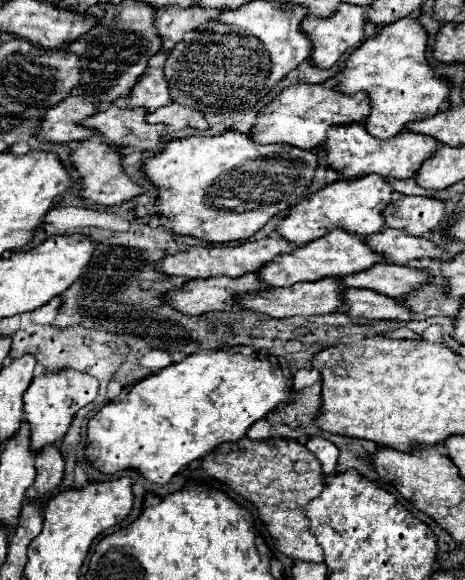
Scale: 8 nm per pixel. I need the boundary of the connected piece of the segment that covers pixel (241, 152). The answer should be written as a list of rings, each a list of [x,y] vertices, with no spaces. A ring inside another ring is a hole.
[[[228,130],[228,132],[218,134],[218,136],[188,136],[188,138],[182,138],[182,140],[172,140],[172,142],[166,144],[166,148],[160,154],[156,154],[154,158],[148,158],[144,162],[144,172],[146,172],[148,180],[160,188],[158,212],[162,214],[162,222],[172,220],[172,228],[170,230],[174,234],[190,234],[194,238],[200,238],[200,240],[206,240],[206,242],[214,242],[214,244],[246,240],[246,238],[254,236],[272,216],[278,216],[278,214],[286,212],[288,208],[292,208],[296,202],[300,202],[304,198],[304,184],[306,186],[312,184],[316,168],[318,168],[318,156],[316,156],[314,150],[302,150],[302,148],[296,148],[296,146],[290,146],[290,144],[268,144],[268,146],[264,144],[262,146],[262,144],[256,144],[248,132],[238,132],[238,130]]]

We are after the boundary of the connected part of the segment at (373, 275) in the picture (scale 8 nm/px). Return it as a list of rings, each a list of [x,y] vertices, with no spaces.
[[[388,262],[374,264],[372,268],[368,268],[364,272],[356,272],[356,274],[342,278],[344,286],[348,286],[348,288],[352,286],[352,288],[376,290],[376,292],[396,298],[400,302],[404,298],[408,298],[410,292],[424,286],[428,280],[430,280],[430,276],[426,270],[388,264]]]

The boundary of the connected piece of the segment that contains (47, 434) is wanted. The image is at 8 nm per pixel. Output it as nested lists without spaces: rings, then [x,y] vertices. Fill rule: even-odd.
[[[62,368],[62,372],[44,372],[32,380],[28,390],[24,392],[24,414],[26,422],[32,426],[30,446],[34,452],[44,448],[46,444],[54,444],[60,440],[74,418],[74,414],[90,404],[98,394],[98,380],[84,372],[76,372],[74,368]]]

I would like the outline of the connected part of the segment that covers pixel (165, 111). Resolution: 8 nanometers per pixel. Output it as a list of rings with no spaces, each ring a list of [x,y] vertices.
[[[176,102],[162,106],[156,112],[150,112],[146,116],[146,120],[150,124],[168,124],[176,130],[182,130],[184,126],[190,126],[190,128],[196,128],[196,130],[208,128],[208,122],[206,122],[202,112],[196,112],[194,108],[188,108],[188,106],[182,106],[182,104],[176,104]]]

